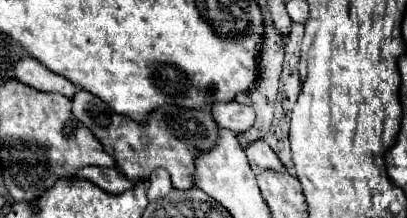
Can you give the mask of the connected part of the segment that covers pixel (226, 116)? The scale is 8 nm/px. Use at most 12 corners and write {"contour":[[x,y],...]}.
{"contour":[[236,101],[212,105],[222,129],[236,135],[248,131],[256,119],[252,107]]}

